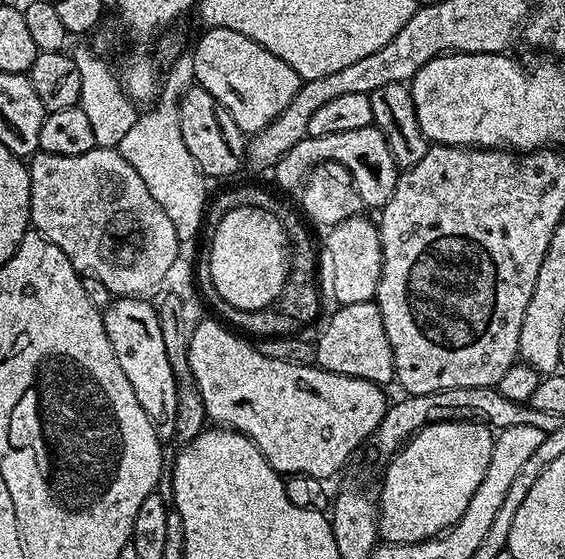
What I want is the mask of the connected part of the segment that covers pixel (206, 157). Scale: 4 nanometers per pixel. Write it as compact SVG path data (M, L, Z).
M193 86L186 90L178 115L182 139L206 177L224 180L227 176L234 175L243 166L244 160L246 164L245 132L206 89Z

